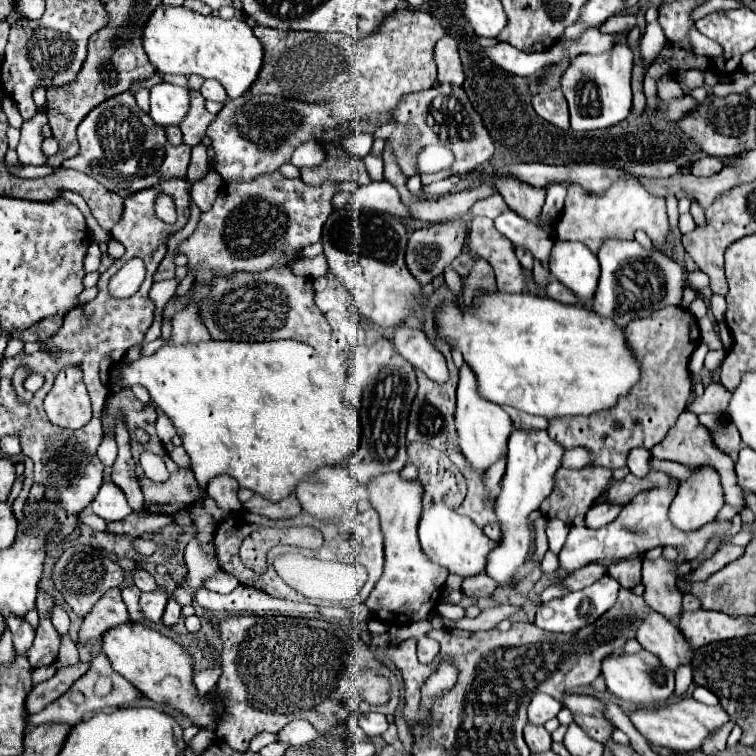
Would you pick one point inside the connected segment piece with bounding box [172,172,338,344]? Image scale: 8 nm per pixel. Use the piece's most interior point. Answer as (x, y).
(252, 226)

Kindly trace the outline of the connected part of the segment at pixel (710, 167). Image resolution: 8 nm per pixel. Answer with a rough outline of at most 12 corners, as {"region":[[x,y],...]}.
{"region":[[714,156],[698,158],[690,172],[694,176],[712,176],[720,172],[722,160]]}

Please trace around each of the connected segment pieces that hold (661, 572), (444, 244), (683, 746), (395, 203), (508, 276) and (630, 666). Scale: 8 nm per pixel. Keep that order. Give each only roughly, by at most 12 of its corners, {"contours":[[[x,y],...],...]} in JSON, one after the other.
{"contours":[[[644,562],[646,604],[668,620],[682,610],[676,564]],[[458,218],[410,236],[406,266],[420,286],[462,252]],[[692,696],[634,710],[650,746],[698,750],[726,724],[722,706]],[[386,180],[370,182],[353,193],[354,206],[412,216],[398,190]],[[472,228],[466,248],[490,262],[498,290],[524,292],[528,272],[496,228]],[[648,650],[602,660],[606,688],[626,702],[666,702],[674,672]]]}

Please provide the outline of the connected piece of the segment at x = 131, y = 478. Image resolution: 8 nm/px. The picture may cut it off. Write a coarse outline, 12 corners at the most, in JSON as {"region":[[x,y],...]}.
{"region":[[116,424],[118,458],[112,480],[126,494],[130,508],[144,514],[142,488],[134,474],[130,434]]}

